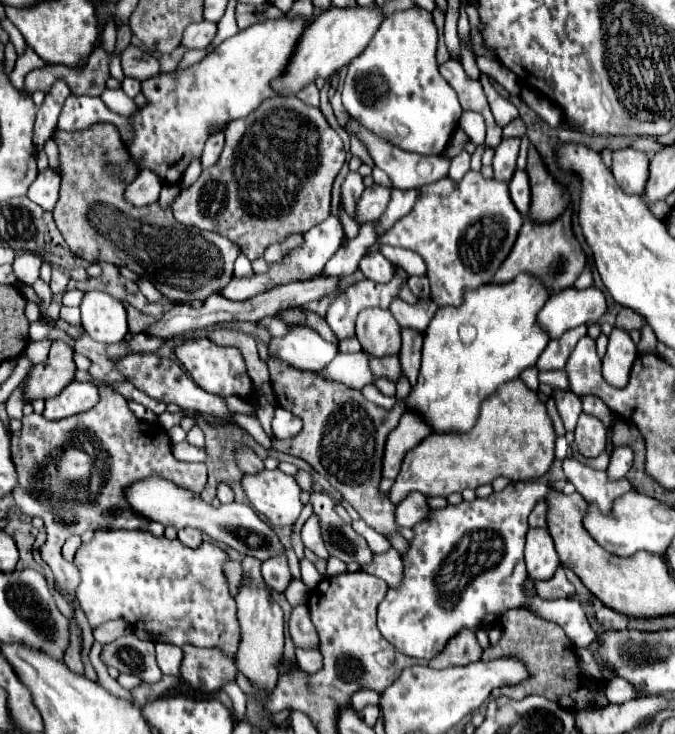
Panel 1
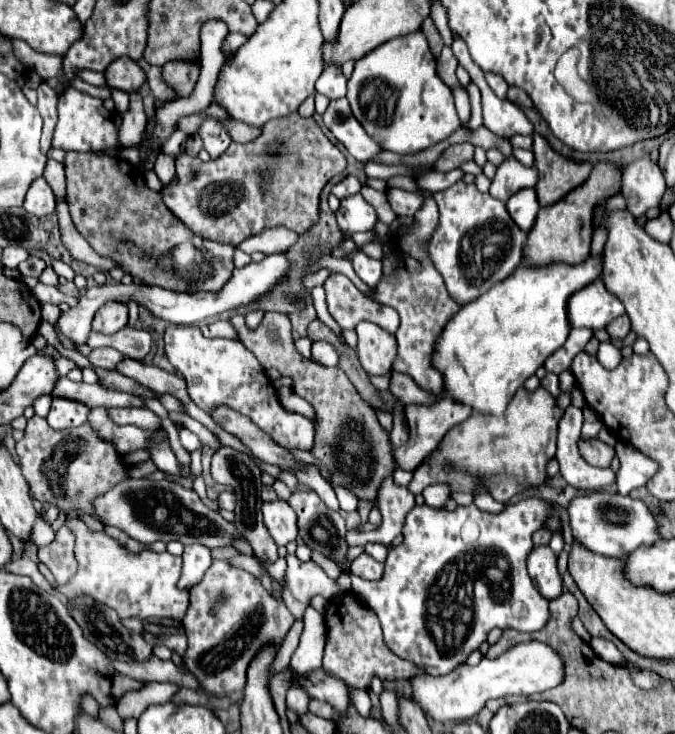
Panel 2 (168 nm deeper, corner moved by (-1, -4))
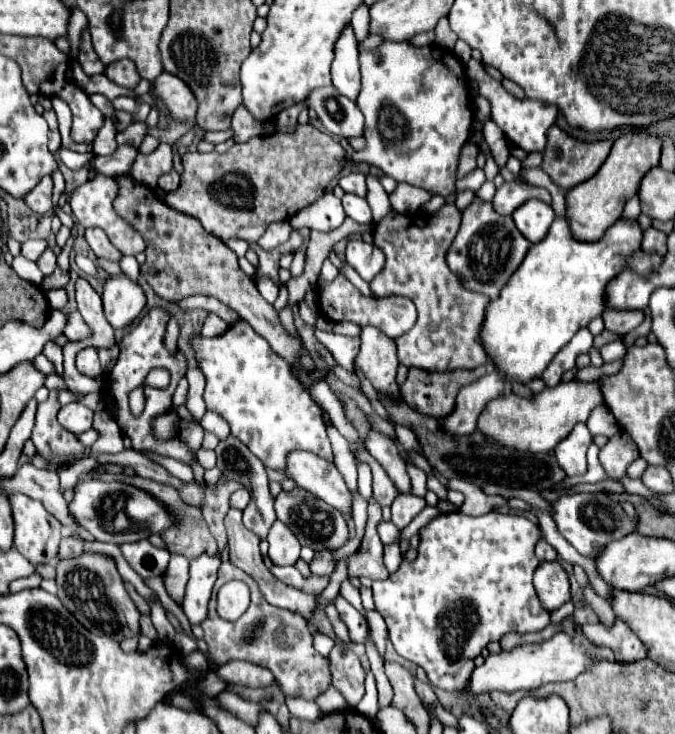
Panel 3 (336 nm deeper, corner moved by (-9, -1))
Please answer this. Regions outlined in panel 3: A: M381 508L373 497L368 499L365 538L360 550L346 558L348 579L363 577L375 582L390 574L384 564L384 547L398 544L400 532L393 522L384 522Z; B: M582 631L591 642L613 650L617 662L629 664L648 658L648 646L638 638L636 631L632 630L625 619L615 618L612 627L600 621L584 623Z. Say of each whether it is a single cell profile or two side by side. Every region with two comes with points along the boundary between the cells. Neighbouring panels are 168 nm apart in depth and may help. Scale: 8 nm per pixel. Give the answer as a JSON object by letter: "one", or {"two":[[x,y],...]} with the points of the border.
{"A":{"two":[[383,520],[377,526],[377,533],[383,547]]},"B":"one"}

